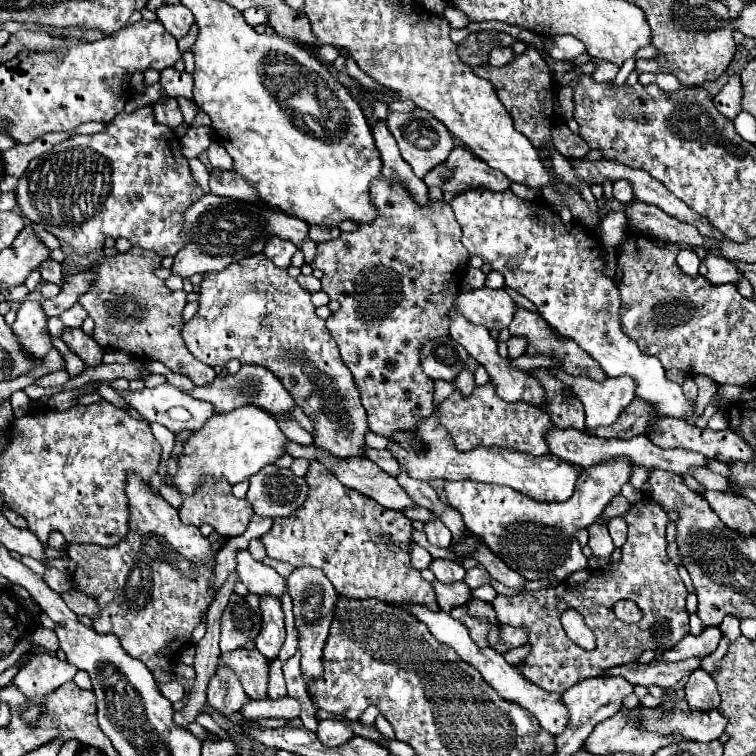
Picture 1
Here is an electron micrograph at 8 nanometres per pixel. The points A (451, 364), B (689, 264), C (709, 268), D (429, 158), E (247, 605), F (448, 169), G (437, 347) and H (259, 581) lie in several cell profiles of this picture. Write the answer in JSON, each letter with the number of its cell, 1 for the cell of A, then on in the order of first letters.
{"A":1,"B":2,"C":3,"D":4,"E":5,"F":6,"G":1,"H":7}

